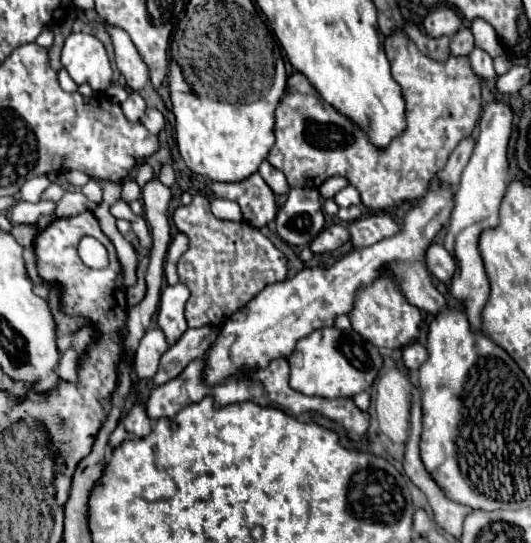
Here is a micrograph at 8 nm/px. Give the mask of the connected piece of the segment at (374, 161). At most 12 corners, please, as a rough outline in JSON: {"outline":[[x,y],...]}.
{"outline":[[385,40],[407,128],[371,144],[295,72],[267,162],[343,176],[377,212],[419,200],[481,116],[469,60]]}

